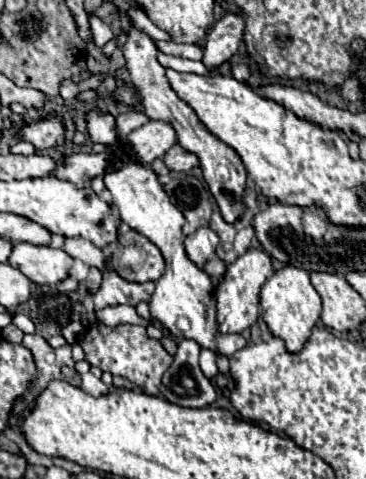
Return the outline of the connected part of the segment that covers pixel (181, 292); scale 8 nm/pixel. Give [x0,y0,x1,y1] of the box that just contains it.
[103,160,247,356]

